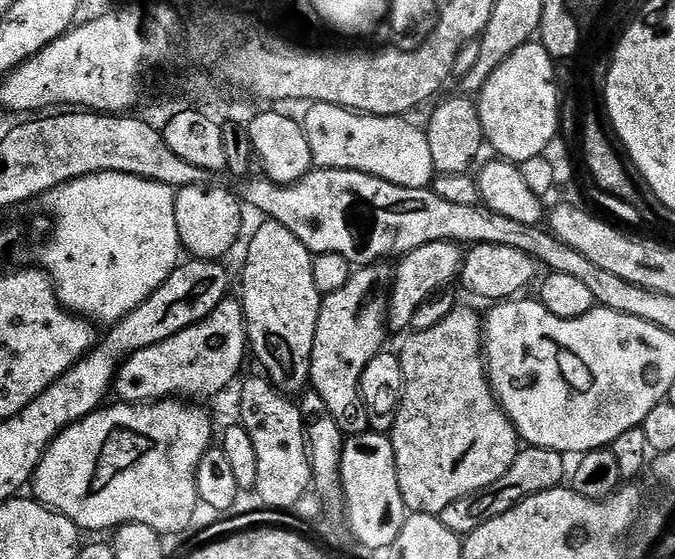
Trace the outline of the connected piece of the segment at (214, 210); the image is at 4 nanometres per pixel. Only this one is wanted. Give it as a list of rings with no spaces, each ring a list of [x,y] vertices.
[[[195,184],[176,193],[176,225],[183,251],[197,260],[219,261],[238,239],[242,227],[242,200],[228,188]]]

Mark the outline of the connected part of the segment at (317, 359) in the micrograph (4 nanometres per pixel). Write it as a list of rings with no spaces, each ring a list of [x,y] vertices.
[[[368,266],[357,267],[342,290],[329,292],[321,299],[318,330],[314,334],[310,388],[322,394],[322,402],[332,404],[330,414],[334,414],[345,437],[362,434],[360,424],[368,424],[366,412],[356,412],[356,395],[360,393],[362,374],[378,351],[372,336],[389,335],[390,332],[390,292],[387,287],[376,284],[372,271]]]

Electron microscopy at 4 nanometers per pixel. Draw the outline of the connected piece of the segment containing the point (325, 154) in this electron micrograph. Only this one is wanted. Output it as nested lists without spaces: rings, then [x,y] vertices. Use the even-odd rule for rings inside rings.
[[[312,104],[309,112],[302,116],[302,127],[310,142],[312,163],[316,168],[341,168],[376,176],[403,188],[428,188],[434,179],[432,155],[427,131],[415,128],[411,119],[404,116],[365,116],[350,108],[339,108],[335,104]]]

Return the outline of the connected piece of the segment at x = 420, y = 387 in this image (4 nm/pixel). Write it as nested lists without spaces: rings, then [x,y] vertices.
[[[456,308],[449,316],[444,316],[437,322],[433,328],[428,328],[425,332],[420,332],[417,336],[412,336],[404,344],[404,349],[399,349],[400,365],[404,375],[404,397],[400,403],[400,409],[396,415],[396,421],[390,433],[392,445],[394,446],[394,462],[396,463],[396,473],[398,474],[398,490],[402,490],[404,506],[409,513],[421,512],[422,514],[439,517],[450,502],[458,502],[502,478],[506,470],[514,462],[518,451],[518,433],[512,419],[510,419],[503,408],[500,407],[500,401],[497,400],[492,385],[488,382],[488,373],[486,371],[486,357],[482,351],[482,316],[472,308]]]

